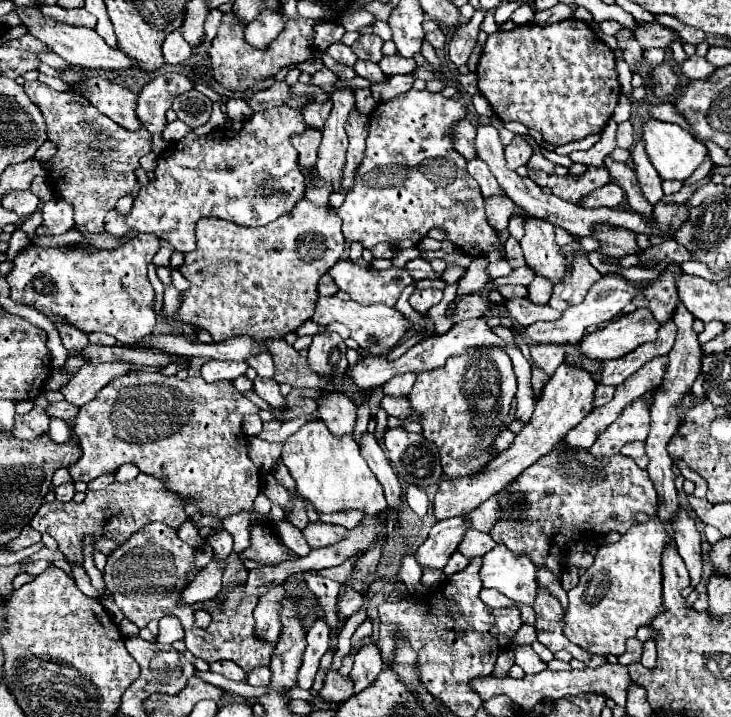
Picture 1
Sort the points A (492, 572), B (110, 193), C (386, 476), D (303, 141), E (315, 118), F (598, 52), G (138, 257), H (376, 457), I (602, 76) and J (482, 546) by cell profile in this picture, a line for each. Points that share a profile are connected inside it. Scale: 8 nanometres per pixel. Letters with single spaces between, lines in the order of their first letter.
A
B
C H
D
E
F I
G
J

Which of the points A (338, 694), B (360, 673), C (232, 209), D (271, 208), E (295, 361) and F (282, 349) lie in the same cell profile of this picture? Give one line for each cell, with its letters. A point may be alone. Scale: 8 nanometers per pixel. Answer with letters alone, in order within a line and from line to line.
A
B
C D
E F

